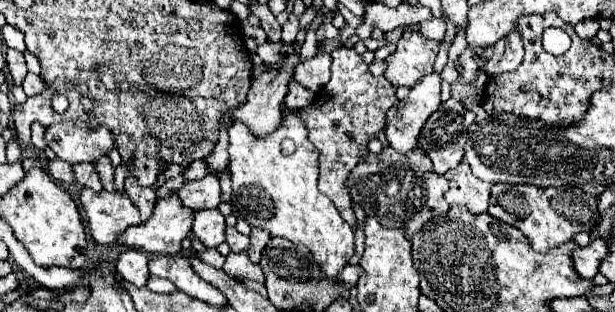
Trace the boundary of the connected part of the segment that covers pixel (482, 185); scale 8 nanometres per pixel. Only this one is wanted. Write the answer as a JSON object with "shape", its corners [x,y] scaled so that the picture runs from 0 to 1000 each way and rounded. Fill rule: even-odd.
{"shape":[[[750,516],[746,535],[740,535],[737,548],[727,548],[724,567],[727,567],[730,599],[733,599],[724,619],[724,638],[733,657],[759,657],[769,683],[792,676],[798,593],[792,580],[776,574],[756,516]]]}

